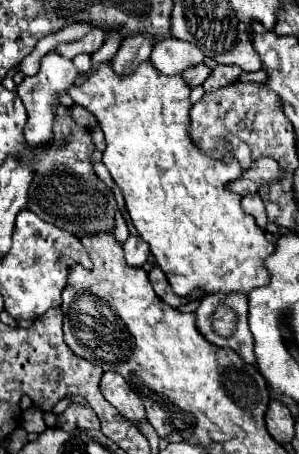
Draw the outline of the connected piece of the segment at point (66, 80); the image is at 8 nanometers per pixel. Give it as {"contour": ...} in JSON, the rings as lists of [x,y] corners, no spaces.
{"contour":[[[48,52],[42,58],[40,72],[36,76],[24,78],[16,86],[16,94],[22,98],[22,102],[26,106],[26,112],[28,112],[28,122],[26,122],[26,128],[24,128],[24,136],[26,136],[26,142],[32,148],[38,148],[40,144],[48,144],[50,142],[50,138],[52,138],[52,124],[54,124],[54,108],[58,104],[56,96],[64,94],[74,84],[76,76],[78,76],[78,70],[72,64],[72,60],[62,58],[56,52]]]}

